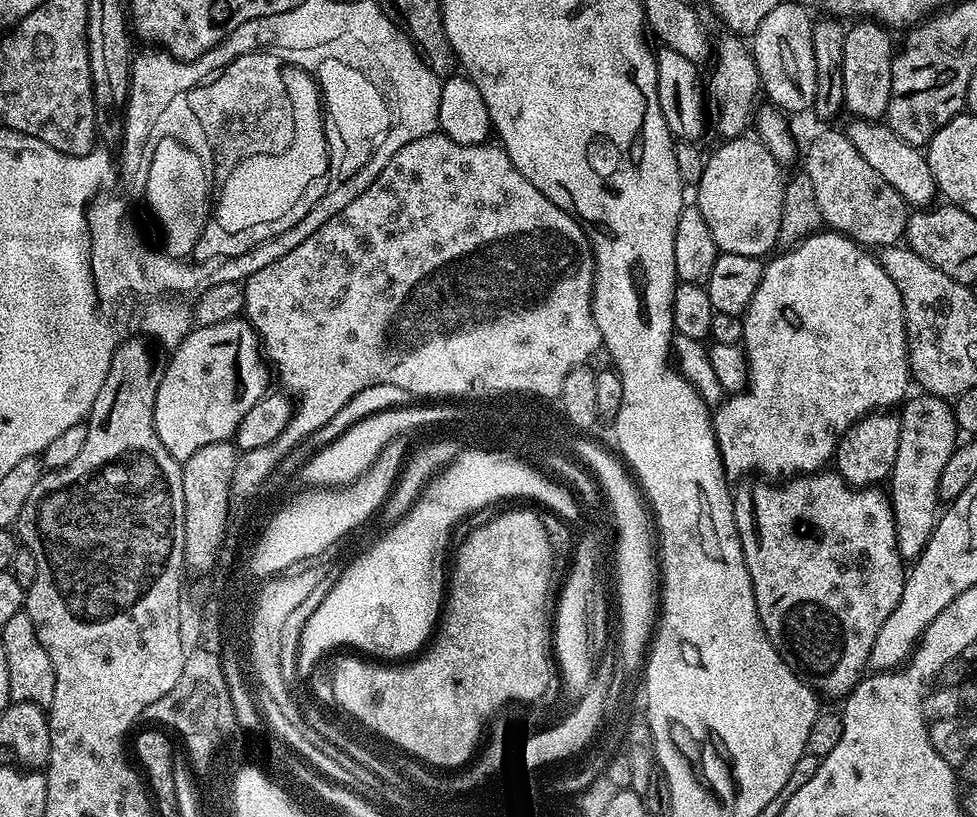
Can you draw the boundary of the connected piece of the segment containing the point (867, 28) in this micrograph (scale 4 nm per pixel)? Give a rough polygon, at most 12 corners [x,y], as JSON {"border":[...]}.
{"border":[[864,18],[844,34],[844,108],[887,117],[892,36]]}

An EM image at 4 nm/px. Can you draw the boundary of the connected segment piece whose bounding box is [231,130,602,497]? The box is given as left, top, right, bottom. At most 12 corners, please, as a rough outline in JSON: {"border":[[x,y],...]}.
{"border":[[492,142],[398,150],[243,281],[296,401],[373,381],[559,397],[596,258]]}

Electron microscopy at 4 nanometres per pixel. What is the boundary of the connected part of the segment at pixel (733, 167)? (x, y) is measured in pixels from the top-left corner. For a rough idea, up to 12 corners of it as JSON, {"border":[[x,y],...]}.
{"border":[[758,138],[705,159],[694,207],[720,252],[767,257],[785,173]]}

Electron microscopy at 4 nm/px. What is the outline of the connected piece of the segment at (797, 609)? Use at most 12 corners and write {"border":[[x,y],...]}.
{"border":[[835,470],[732,509],[762,626],[847,697],[906,562],[892,501]]}

